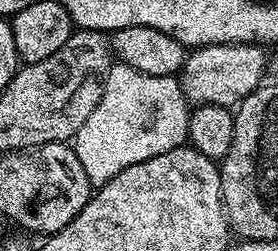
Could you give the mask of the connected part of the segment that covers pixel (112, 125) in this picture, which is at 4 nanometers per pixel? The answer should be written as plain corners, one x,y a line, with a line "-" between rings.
121,63
111,64
104,91
100,95
100,103
96,103
96,111
92,111
88,119
84,119
84,127
80,127
80,131
72,139
76,159
80,159
80,167
84,167
91,186
108,183
116,175
120,175
124,167
132,167
132,163
144,163
144,159
164,155
164,151
179,149
181,145
187,144
190,135
190,111
191,106
177,76
144,75
144,71
136,71

